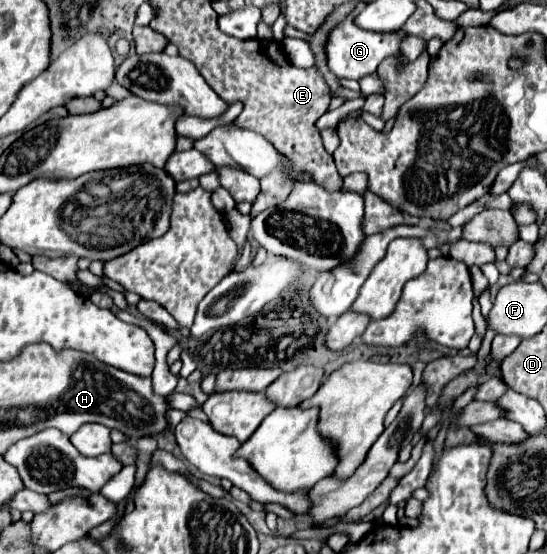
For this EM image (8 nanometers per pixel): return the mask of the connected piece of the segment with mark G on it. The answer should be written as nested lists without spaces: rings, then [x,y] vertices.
[[[350,19],[338,23],[326,41],[326,59],[328,59],[328,69],[336,75],[336,77],[346,77],[346,79],[356,79],[360,81],[362,77],[368,77],[376,71],[376,67],[380,65],[382,59],[386,59],[388,55],[396,55],[398,53],[398,45],[400,39],[404,37],[404,31],[396,31],[396,33],[374,33],[374,31],[364,31],[360,27],[356,27]]]

